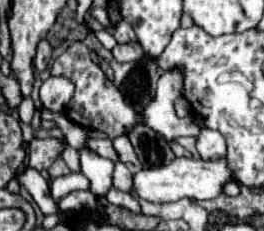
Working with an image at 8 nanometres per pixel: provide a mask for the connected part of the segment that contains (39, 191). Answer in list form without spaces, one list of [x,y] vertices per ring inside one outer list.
[[[26,169],[24,173],[18,173],[16,177],[28,189],[28,193],[34,197],[34,201],[40,205],[42,213],[56,213],[58,211],[58,205],[50,197],[50,185],[38,171]]]

